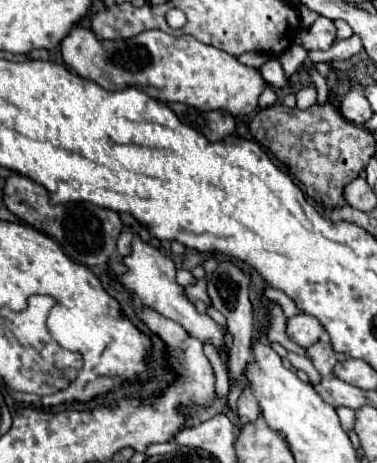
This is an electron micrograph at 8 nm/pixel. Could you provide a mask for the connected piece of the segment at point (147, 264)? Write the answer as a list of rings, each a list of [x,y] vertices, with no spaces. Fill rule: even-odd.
[[[139,234],[133,236],[133,252],[123,258],[123,264],[127,266],[127,272],[123,276],[117,278],[117,282],[121,282],[125,288],[133,290],[133,294],[137,296],[137,300],[141,300],[141,304],[149,306],[149,308],[155,308],[157,312],[161,312],[163,316],[179,322],[191,336],[199,338],[201,342],[205,342],[207,338],[213,340],[215,346],[219,346],[221,340],[225,340],[227,344],[227,350],[231,346],[231,336],[229,332],[225,332],[221,326],[217,326],[209,316],[203,316],[195,310],[195,306],[185,298],[183,294],[183,286],[179,286],[175,282],[175,262],[161,254],[157,248],[153,248],[151,244],[145,244]]]

